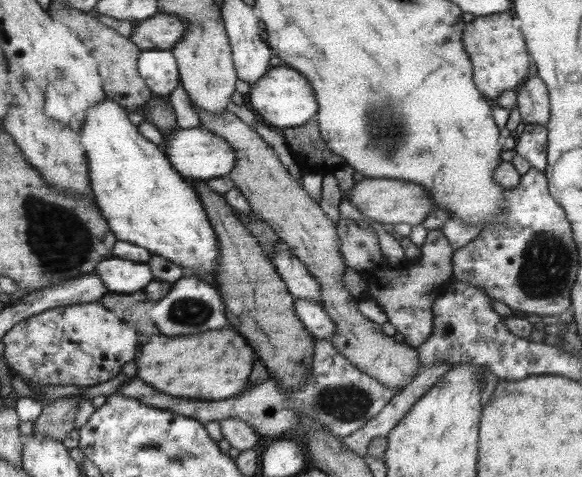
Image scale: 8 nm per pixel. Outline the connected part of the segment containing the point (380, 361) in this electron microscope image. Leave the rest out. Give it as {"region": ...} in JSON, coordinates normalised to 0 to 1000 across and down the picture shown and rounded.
{"region":[[[328,220],[328,226],[340,241],[342,264],[383,287],[399,310],[405,344],[392,371],[424,419],[433,449],[471,480],[485,512],[491,514],[512,547],[519,547],[529,572],[543,585],[550,606],[550,642],[577,683],[572,709],[567,711],[570,727],[589,742],[608,771],[667,813],[680,813],[680,824],[704,805],[720,782],[715,732],[694,717],[680,719],[675,704],[656,696],[656,683],[619,660],[612,633],[588,604],[588,574],[595,553],[589,537],[584,537],[584,499],[577,472],[564,461],[555,440],[546,444],[546,426],[536,423],[527,400],[498,373],[491,352],[478,340],[471,314],[457,298],[450,298],[436,268],[430,268],[430,262],[419,260],[411,245],[392,233],[361,237],[337,220]]]}

